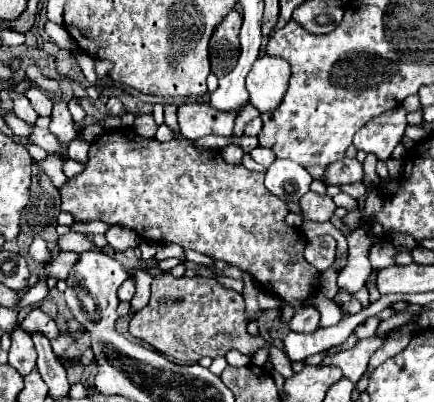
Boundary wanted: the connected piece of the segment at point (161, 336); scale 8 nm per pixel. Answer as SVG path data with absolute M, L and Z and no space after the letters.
M161 274L155 276L151 284L149 304L133 314L129 332L157 348L161 354L185 362L199 362L203 356L225 356L233 348L253 356L265 346L265 340L249 336L243 310L243 296L221 286L217 280L201 276L173 278L171 274Z

